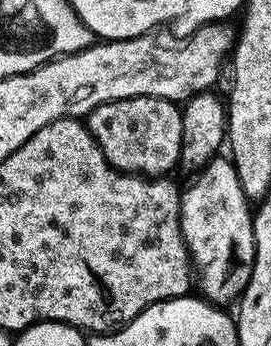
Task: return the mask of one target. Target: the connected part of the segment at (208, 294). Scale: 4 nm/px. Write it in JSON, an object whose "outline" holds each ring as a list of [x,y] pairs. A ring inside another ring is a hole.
{"outline":[[[217,156],[211,162],[201,166],[196,178],[187,187],[183,187],[180,195],[180,227],[188,253],[192,255],[192,268],[199,293],[213,304],[235,303],[243,294],[250,280],[250,272],[254,268],[254,228],[252,227],[253,207],[250,199],[242,192],[242,184],[238,180],[236,167],[227,157]]]}

